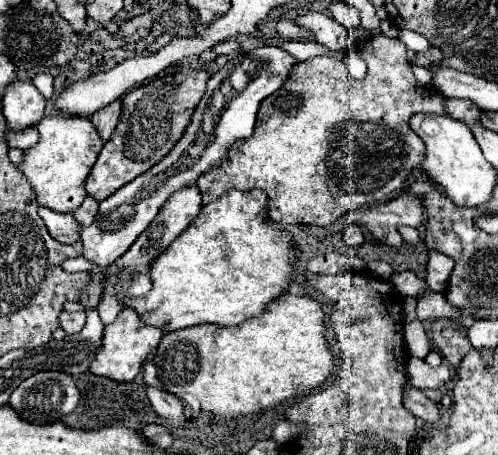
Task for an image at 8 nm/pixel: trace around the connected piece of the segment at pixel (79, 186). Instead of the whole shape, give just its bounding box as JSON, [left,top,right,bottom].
[20,117,104,213]

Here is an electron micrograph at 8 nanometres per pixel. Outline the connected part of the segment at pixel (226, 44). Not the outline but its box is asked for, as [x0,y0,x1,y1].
[214,41,242,55]

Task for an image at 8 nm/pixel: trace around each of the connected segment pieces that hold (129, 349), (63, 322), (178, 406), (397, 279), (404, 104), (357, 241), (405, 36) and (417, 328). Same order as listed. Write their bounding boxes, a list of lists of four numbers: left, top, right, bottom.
[[90,307,164,381],[60,311,86,335],[148,387,184,427],[390,271,428,297],[196,35,446,225],[344,225,364,247],[398,29,430,55],[404,321,430,359]]

